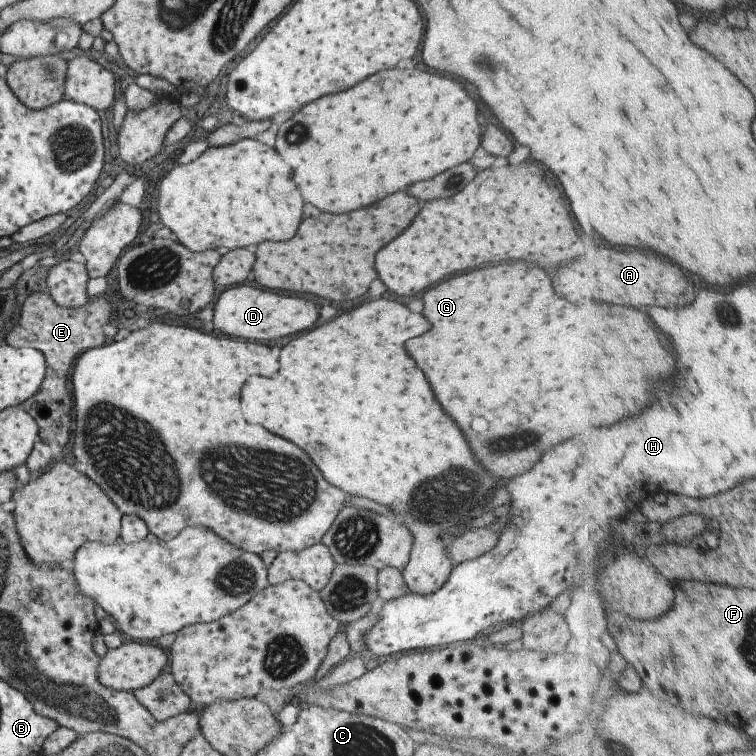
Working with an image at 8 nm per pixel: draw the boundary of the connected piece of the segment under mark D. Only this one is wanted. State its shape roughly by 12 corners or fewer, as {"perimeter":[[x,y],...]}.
{"perimeter":[[235,284],[212,310],[219,332],[271,342],[313,328],[303,296]]}

